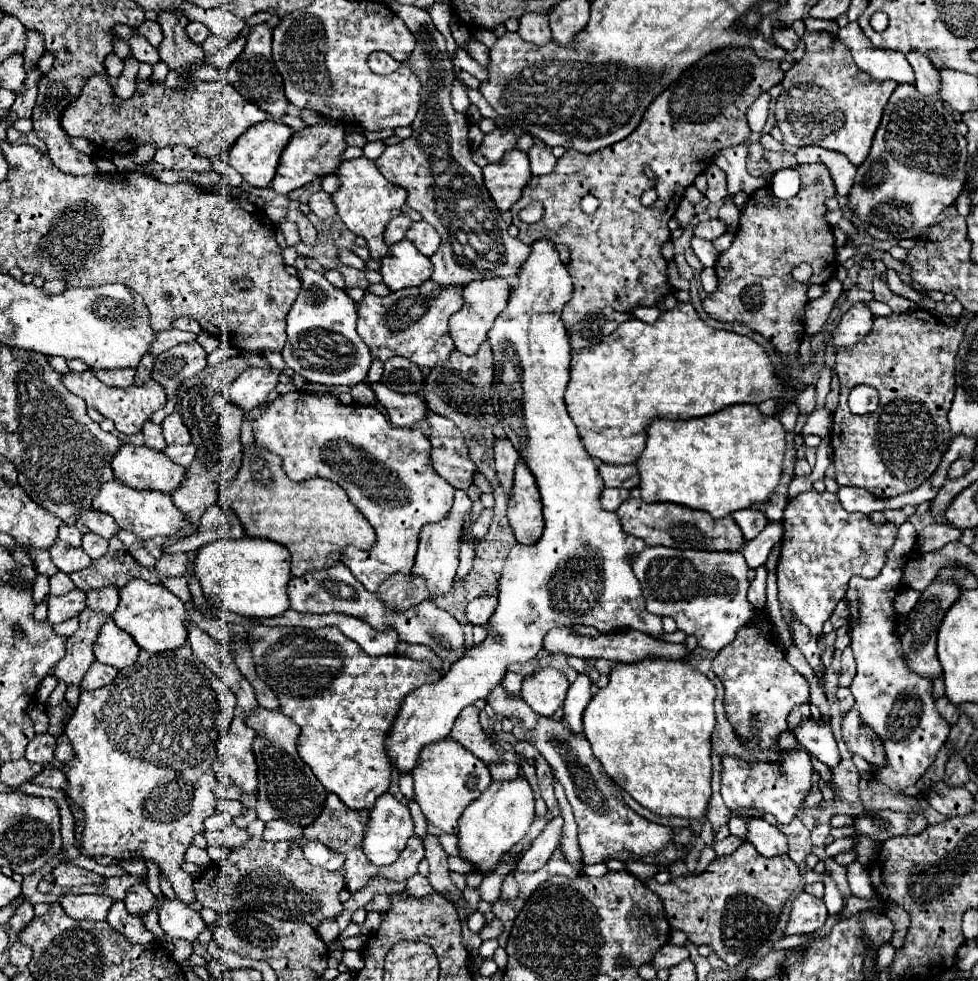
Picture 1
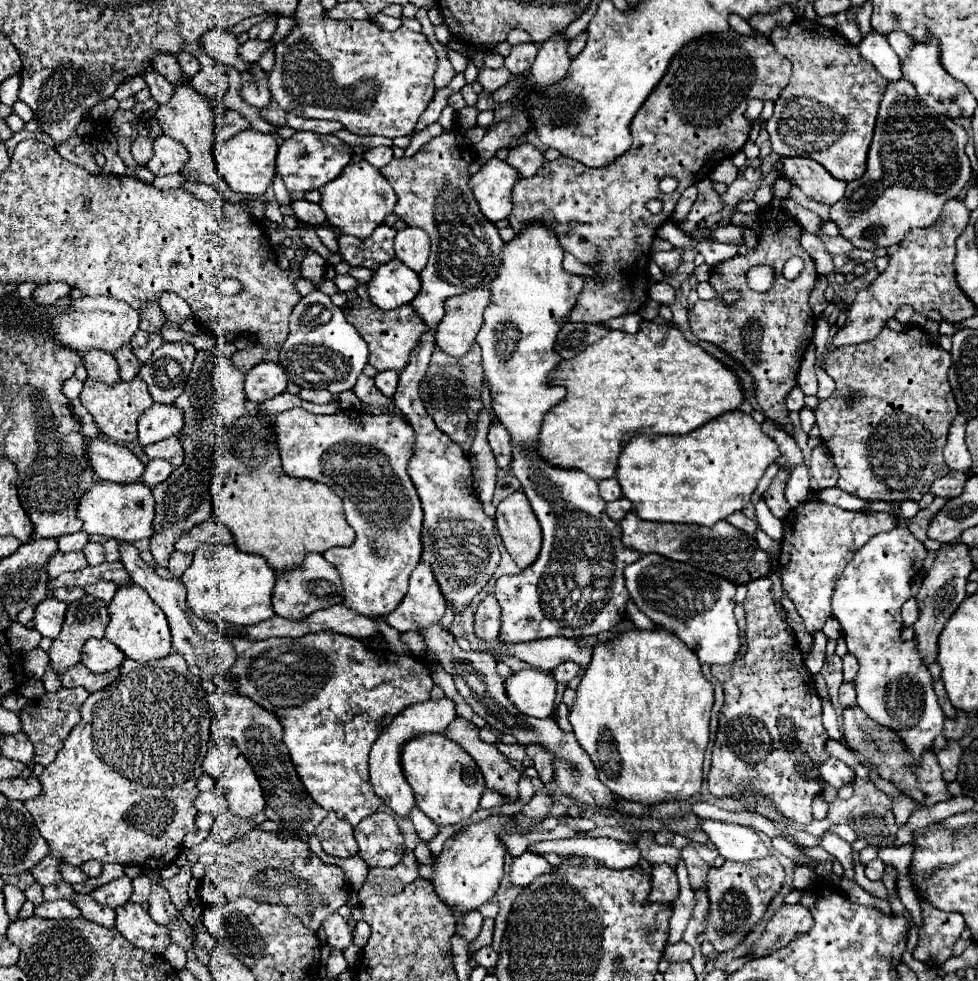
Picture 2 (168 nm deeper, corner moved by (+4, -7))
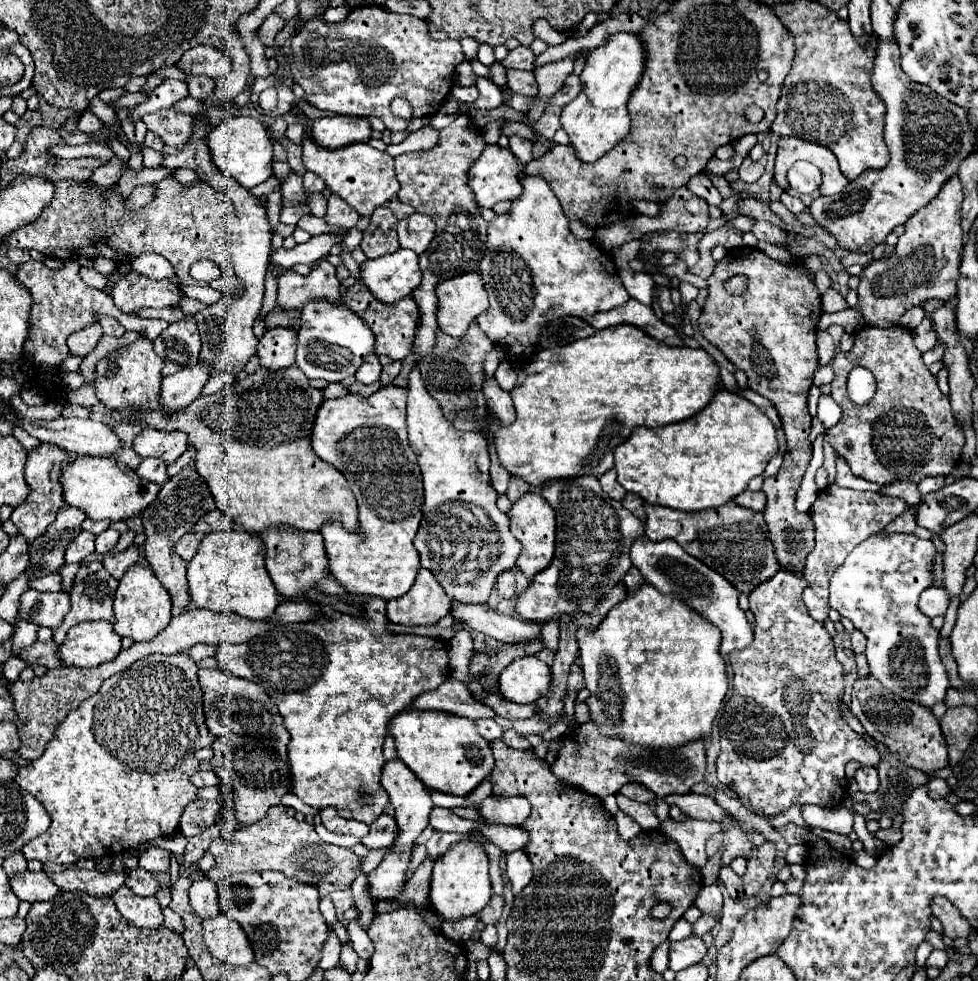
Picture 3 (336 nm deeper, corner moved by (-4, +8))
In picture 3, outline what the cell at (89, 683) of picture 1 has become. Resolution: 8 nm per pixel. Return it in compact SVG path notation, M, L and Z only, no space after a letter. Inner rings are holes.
M35 641L31 647L23 649L19 655L25 657L29 665L39 663L39 665L45 665L47 669L55 669L55 667L63 667L65 665L63 659L59 657L59 645L55 641L49 641L49 643Z

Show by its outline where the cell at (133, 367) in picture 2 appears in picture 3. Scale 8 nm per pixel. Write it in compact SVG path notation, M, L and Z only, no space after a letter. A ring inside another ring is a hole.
M101 317L99 325L103 327L105 335L111 335L111 337L123 337L125 335L125 327L115 317Z

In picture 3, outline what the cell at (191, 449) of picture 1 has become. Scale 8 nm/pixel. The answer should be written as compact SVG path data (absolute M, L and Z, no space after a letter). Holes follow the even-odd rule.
M147 457L139 465L137 473L147 481L155 481L157 485L163 485L167 481L167 463L157 457Z

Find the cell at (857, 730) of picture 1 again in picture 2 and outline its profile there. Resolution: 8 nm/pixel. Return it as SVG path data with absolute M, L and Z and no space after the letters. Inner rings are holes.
M851 706L843 710L843 734L845 734L845 742L853 752L861 752L865 758L869 758L879 768L879 774L885 780L891 780L901 792L909 794L921 806L933 806L937 802L945 802L951 798L935 754L931 750L925 752L923 760L919 760L919 768L911 768L909 764L911 756L907 756L907 748L903 748L903 740L899 740L899 736L891 732L891 728L881 728L881 724L875 724L875 720L871 720L859 706Z

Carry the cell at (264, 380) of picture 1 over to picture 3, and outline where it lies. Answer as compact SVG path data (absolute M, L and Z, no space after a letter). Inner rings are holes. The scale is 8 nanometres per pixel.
M277 327L265 331L257 345L257 357L261 367L277 371L295 365L295 331L287 327Z

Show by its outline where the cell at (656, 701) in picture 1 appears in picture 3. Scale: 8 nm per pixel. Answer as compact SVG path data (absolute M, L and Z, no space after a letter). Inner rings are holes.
M643 583L639 591L629 593L625 601L613 607L595 631L579 629L577 641L585 689L591 691L585 701L589 707L589 721L597 725L599 733L651 749L673 749L709 739L711 723L727 693L727 671L719 653L721 633L701 615L687 609L679 597L663 595L655 587Z

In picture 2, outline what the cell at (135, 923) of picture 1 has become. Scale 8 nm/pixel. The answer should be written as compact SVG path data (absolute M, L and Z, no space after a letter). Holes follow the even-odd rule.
M73 894L73 896L69 896L69 900L79 908L83 918L87 918L87 920L91 920L95 924L101 924L105 928L113 928L115 910L97 904L89 894Z

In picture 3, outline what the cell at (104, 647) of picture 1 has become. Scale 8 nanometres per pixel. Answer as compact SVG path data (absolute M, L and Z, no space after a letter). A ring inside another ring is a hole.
M89 621L71 627L67 633L67 641L59 645L59 657L65 661L67 667L95 667L115 659L119 651L121 651L121 637L113 631L113 625L105 621Z

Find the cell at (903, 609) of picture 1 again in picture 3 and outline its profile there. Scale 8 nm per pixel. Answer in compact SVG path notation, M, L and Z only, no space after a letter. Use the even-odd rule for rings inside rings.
M927 587L919 597L919 609L927 617L945 615L947 607L949 607L949 597L947 593L943 593L941 587Z

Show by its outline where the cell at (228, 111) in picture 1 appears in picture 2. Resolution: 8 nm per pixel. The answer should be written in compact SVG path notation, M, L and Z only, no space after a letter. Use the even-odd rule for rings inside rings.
M229 110L229 112L217 122L215 142L223 142L223 140L227 140L227 138L231 138L231 136L247 130L247 128L249 128L249 122L247 122L243 116L239 116L237 112L231 112L231 110Z

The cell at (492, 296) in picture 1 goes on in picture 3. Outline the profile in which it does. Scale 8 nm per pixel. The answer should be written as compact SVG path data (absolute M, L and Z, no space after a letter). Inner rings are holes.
M465 273L439 283L437 297L437 323L451 337L463 337L471 321L489 307L489 295L479 273Z

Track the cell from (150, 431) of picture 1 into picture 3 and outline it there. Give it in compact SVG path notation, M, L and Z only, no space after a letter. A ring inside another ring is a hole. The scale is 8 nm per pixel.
M197 363L191 369L181 369L179 373L165 377L161 383L159 409L165 415L175 415L187 405L191 405L201 395L201 389L207 383L209 375L211 375L209 367Z

